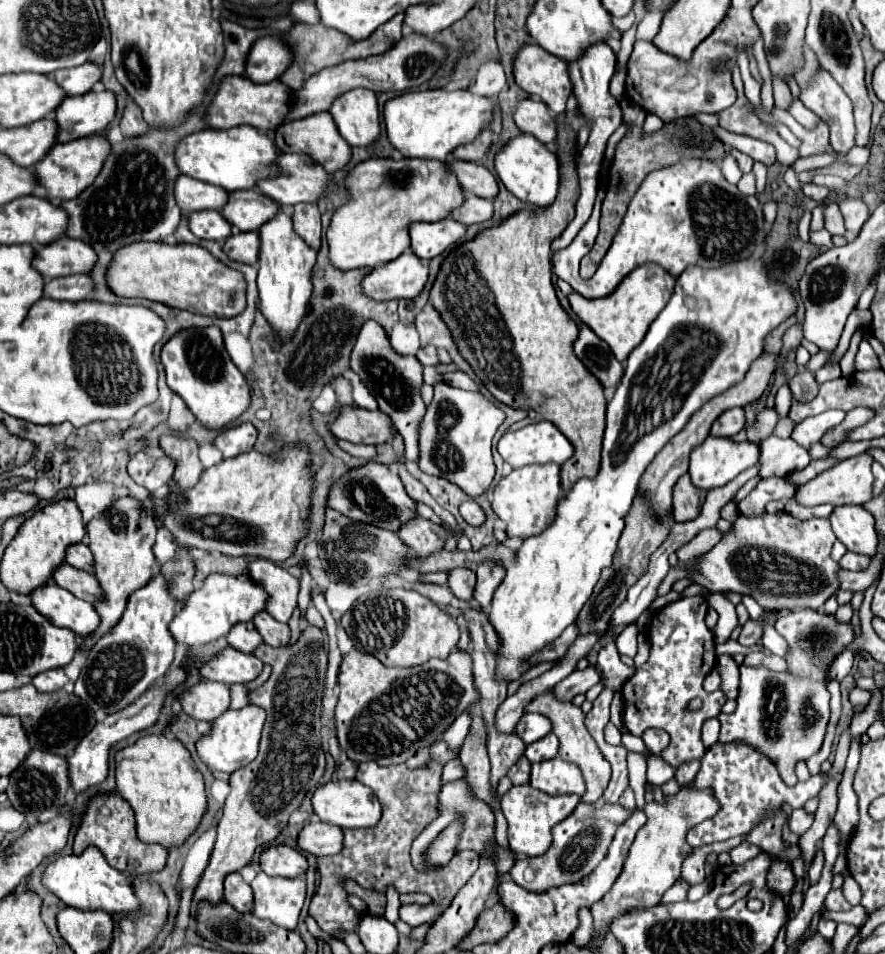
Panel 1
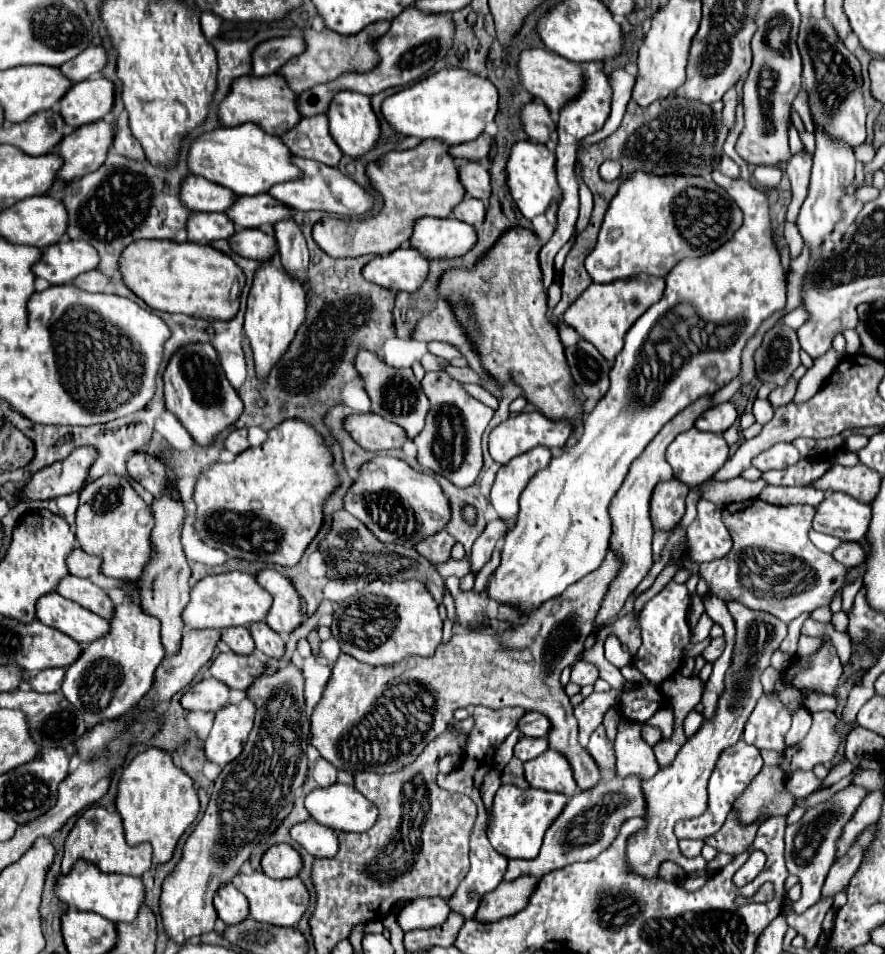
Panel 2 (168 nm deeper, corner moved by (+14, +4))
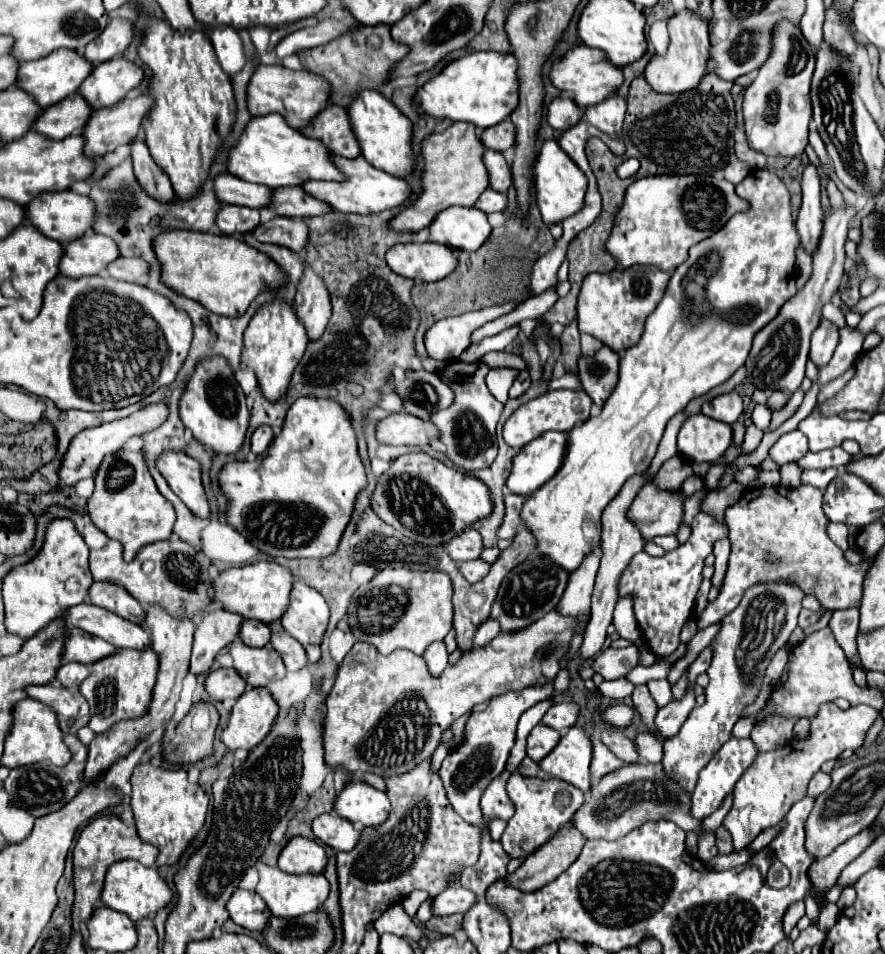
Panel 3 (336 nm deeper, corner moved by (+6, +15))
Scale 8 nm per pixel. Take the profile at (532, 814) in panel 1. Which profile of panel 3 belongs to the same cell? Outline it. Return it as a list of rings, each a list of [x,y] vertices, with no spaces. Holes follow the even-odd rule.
[[[514,772],[506,784],[508,796],[516,806],[516,814],[508,820],[508,826],[502,834],[502,846],[510,858],[524,860],[542,844],[546,844],[564,824],[572,820],[580,804],[584,804],[584,792],[576,786],[562,782],[562,780],[540,780],[540,778],[526,778]]]

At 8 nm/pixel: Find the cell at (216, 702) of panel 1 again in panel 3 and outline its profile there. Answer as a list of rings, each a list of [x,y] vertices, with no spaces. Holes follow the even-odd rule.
[[[220,668],[206,678],[206,692],[212,700],[236,700],[246,690],[244,678],[234,668]]]

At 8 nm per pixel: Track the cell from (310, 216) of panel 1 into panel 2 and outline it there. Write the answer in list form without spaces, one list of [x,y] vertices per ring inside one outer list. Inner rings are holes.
[[[288,217],[274,225],[274,233],[282,267],[288,273],[296,275],[296,279],[304,281],[308,269],[308,245],[302,235],[302,229],[294,221],[294,217]]]

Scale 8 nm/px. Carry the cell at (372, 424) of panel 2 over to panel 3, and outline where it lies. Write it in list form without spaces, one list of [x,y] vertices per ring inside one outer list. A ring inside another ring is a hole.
[[[392,414],[378,424],[376,436],[382,444],[428,446],[432,440],[438,440],[438,428],[412,414]]]

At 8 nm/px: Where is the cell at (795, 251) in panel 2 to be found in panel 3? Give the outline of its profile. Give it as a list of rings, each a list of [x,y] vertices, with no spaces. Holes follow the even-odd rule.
[[[800,246],[798,248],[798,268],[800,268],[800,274],[798,274],[798,282],[796,282],[796,288],[804,288],[804,284],[810,280],[812,276],[812,258],[808,254],[804,254],[804,248]]]

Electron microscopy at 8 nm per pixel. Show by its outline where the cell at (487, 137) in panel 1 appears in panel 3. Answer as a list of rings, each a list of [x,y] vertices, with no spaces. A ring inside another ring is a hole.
[[[500,122],[496,126],[490,126],[482,132],[480,140],[486,148],[492,148],[492,150],[508,150],[510,146],[514,146],[514,140],[516,138],[516,128],[512,122]]]

